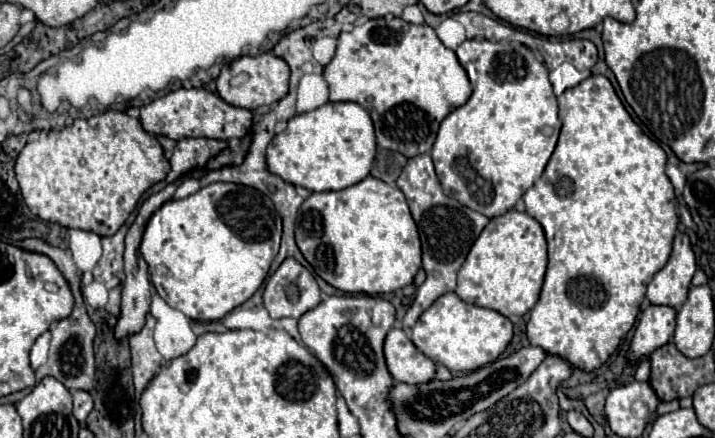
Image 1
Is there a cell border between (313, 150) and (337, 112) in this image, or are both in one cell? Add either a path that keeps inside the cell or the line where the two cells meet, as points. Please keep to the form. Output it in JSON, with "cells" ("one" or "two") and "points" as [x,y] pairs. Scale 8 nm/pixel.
{"cells":"one","points":[[324,131]]}

